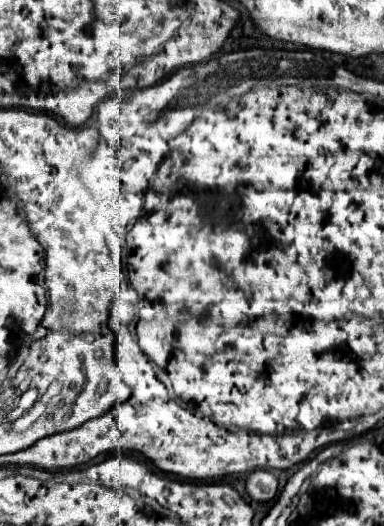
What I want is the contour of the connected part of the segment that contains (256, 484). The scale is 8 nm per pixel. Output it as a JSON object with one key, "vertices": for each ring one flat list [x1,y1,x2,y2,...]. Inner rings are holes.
{"vertices":[[258,469,258,471,250,473,246,479,246,493,254,501,270,501,270,499,274,499,276,491,278,491,278,481,268,471]]}

